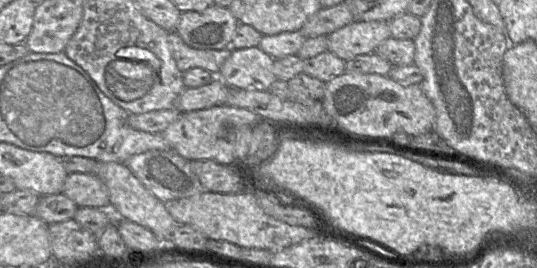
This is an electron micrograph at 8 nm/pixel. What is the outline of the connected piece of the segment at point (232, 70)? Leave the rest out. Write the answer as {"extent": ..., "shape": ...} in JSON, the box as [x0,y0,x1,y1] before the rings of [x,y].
{"extent":[217,46,276,91],"shape":[[[258,46],[234,49],[222,64],[217,78],[230,88],[267,91],[276,80],[274,60]]]}

